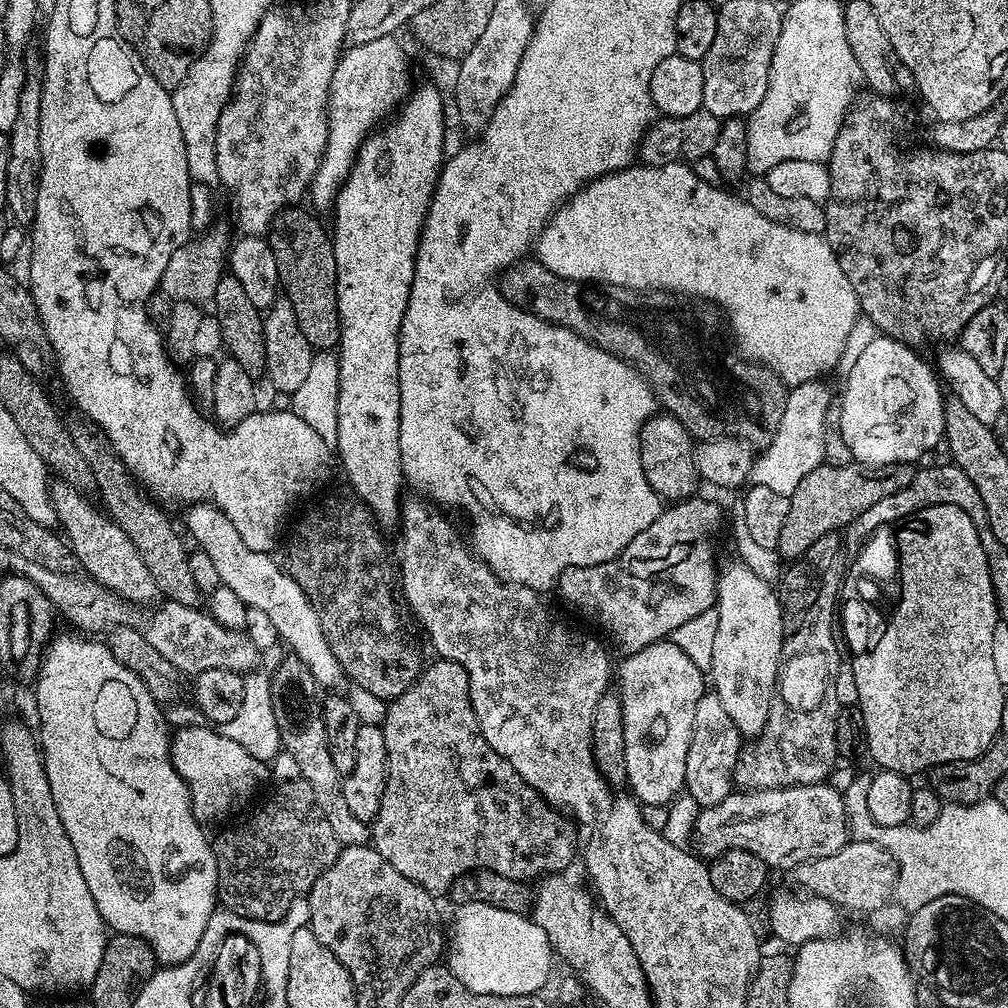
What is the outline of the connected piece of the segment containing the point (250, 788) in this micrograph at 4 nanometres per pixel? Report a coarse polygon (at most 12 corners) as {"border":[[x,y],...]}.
{"border":[[215,727],[171,733],[201,825],[266,780],[265,761]]}

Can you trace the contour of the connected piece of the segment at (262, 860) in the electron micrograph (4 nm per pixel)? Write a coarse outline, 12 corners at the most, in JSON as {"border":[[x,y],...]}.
{"border":[[304,780],[211,841],[223,907],[281,920],[342,845]]}

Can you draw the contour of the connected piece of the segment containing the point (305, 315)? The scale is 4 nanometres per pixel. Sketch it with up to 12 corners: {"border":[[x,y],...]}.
{"border":[[283,208],[266,233],[314,350],[340,343],[330,232]]}

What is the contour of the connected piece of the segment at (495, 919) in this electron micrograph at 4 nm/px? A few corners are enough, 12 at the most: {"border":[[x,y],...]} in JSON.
{"border":[[465,901],[446,966],[467,989],[537,995],[554,953],[529,915]]}

